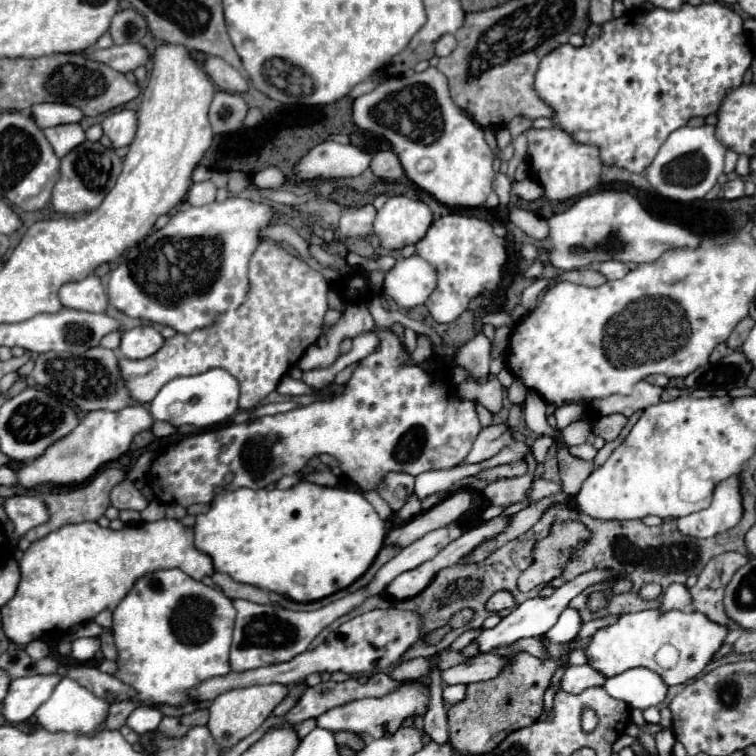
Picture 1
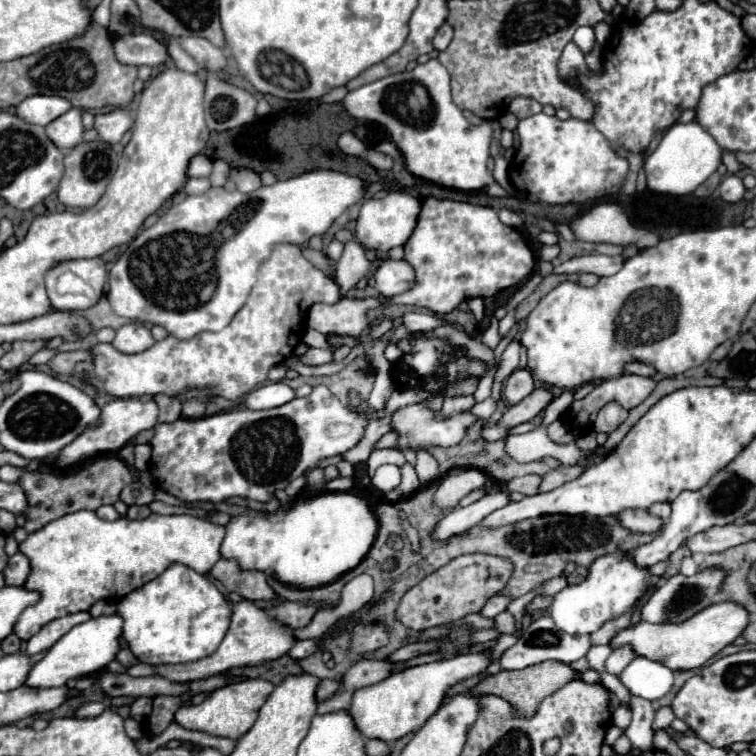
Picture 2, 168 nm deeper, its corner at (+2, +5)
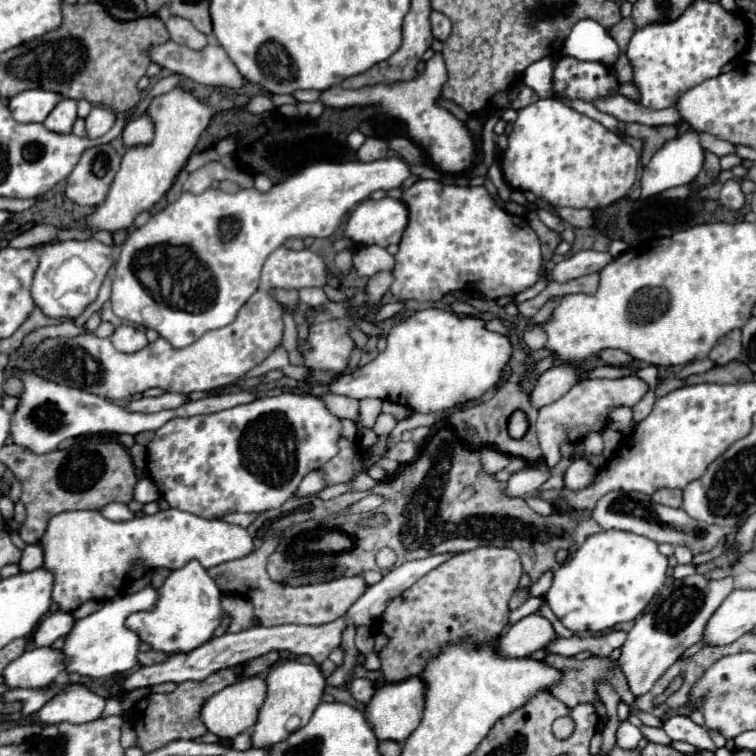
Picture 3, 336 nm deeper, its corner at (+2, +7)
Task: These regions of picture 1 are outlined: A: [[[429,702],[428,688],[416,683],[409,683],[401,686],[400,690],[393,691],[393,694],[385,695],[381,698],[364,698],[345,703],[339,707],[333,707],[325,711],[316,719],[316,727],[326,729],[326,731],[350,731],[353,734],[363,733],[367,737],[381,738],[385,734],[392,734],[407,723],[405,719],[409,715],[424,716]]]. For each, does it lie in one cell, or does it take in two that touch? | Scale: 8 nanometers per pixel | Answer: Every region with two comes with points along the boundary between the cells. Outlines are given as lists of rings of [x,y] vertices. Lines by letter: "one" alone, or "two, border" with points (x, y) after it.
A: one

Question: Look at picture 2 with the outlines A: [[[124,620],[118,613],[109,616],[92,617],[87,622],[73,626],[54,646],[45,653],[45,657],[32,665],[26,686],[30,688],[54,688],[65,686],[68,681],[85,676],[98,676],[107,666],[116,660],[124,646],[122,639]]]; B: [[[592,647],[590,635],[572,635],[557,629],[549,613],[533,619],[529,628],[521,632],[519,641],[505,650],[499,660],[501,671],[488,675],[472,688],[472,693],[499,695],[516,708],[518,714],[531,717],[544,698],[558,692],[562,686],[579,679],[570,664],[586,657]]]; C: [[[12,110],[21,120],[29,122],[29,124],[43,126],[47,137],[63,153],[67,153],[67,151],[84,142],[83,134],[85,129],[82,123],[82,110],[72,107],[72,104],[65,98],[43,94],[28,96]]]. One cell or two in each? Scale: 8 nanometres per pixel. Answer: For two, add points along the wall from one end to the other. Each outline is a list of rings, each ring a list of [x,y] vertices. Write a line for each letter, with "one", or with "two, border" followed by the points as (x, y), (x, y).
A: one
B: two, border (569, 665), (562, 661), (547, 659), (522, 668), (501, 670)
C: two, border (72, 107), (61, 113), (44, 127)

